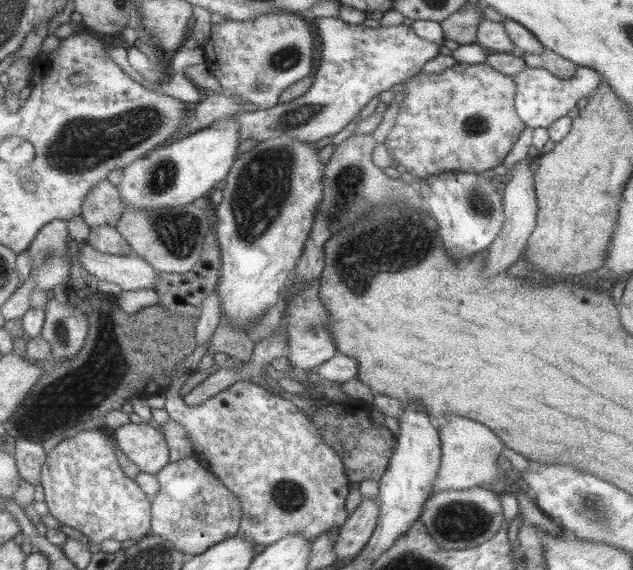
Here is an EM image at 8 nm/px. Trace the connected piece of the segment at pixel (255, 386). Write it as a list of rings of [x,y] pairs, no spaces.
[[[176,378],[171,384],[170,389],[166,393],[166,403],[164,409],[169,413],[172,419],[175,419],[180,425],[183,425],[192,438],[194,449],[197,452],[197,459],[207,460],[213,474],[240,500],[242,506],[242,520],[240,523],[240,529],[237,535],[244,538],[246,541],[251,541],[253,544],[265,544],[265,546],[272,545],[274,542],[281,540],[287,535],[299,535],[305,537],[307,540],[313,540],[317,538],[321,533],[333,527],[339,527],[345,522],[349,515],[345,509],[345,498],[349,494],[350,480],[346,473],[342,458],[340,454],[330,447],[325,439],[320,435],[318,428],[314,425],[313,421],[301,411],[297,405],[293,404],[290,400],[283,399],[279,395],[273,395],[268,392],[264,387],[264,383],[259,380],[241,380],[230,385],[225,390],[219,392],[219,394],[213,395],[213,398],[198,404],[197,406],[189,406],[184,404],[182,400],[183,396],[179,395],[179,390],[186,383],[186,378]]]

